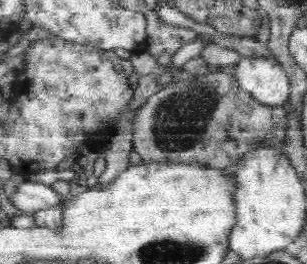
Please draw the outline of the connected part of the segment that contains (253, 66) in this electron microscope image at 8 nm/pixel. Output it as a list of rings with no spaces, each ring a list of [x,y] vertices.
[[[244,57],[231,73],[243,90],[265,106],[283,107],[288,101],[290,84],[279,63]]]

